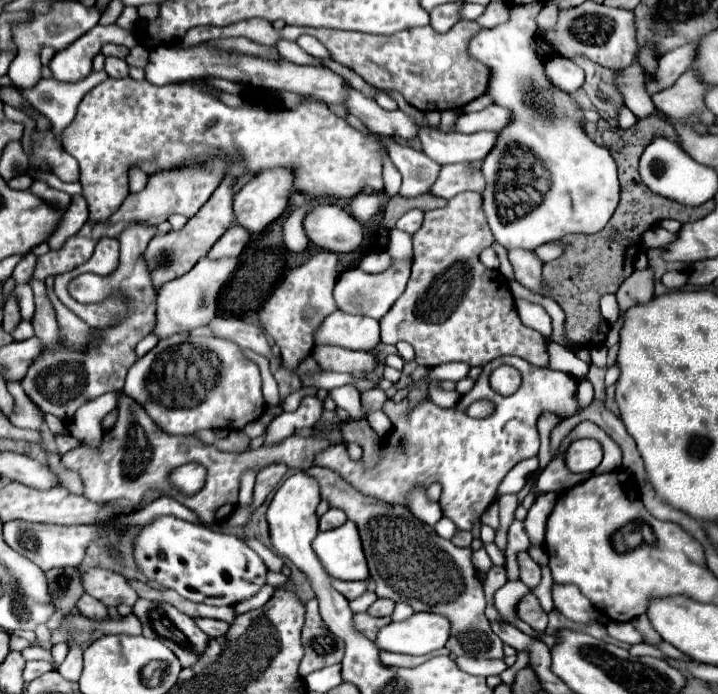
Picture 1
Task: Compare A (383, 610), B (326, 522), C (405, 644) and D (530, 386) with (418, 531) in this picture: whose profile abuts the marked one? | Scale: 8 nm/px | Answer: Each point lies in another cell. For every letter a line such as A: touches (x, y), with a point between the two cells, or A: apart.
A: touches (388, 598)
B: touches (342, 511)
C: touches (441, 615)
D: touches (357, 489)

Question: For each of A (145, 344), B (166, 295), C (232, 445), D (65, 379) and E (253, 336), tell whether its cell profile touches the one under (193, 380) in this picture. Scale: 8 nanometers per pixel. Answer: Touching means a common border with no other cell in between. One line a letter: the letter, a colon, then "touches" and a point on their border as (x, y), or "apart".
A: touches (149, 350)
B: touches (175, 334)
C: touches (203, 430)
D: touches (126, 374)
E: touches (230, 341)

